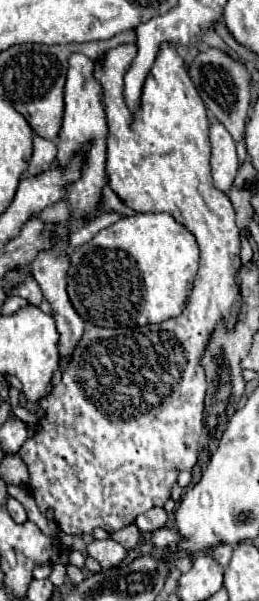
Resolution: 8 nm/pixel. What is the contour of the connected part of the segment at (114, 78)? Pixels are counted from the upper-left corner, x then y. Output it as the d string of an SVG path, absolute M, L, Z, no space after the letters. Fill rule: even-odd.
M133 43L121 45L107 51L95 65L95 77L103 85L103 105L109 123L107 183L117 197L137 213L171 213L175 221L195 235L201 261L187 307L179 317L125 331L87 325L71 361L63 369L59 385L39 401L43 417L35 425L31 439L19 449L19 457L31 473L31 495L35 493L39 511L53 507L55 523L65 535L93 533L97 527L115 533L135 523L137 515L153 507L163 507L171 497L171 489L177 485L177 475L195 467L207 389L201 353L205 353L213 329L217 329L219 323L229 325L229 321L237 317L237 301L241 301L241 229L235 225L235 211L227 193L219 191L211 179L207 109L183 67L183 59L169 43L163 43L145 79L141 109L131 115L123 103L123 75L135 53L137 47Z

